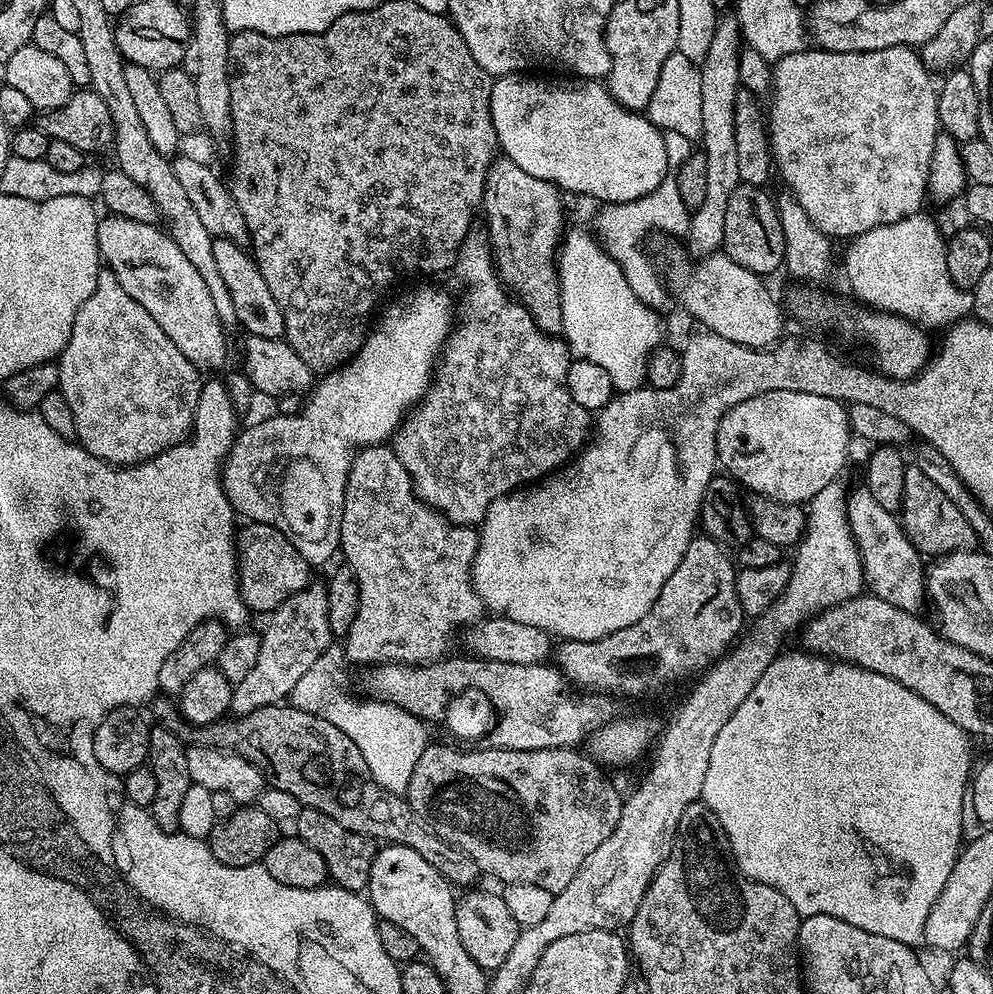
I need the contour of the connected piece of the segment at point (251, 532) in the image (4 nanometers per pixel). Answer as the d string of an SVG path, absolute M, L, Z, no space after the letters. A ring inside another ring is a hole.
M248 522L239 529L236 537L236 578L240 581L240 596L253 613L271 614L275 608L282 606L286 598L308 587L310 583L308 572L310 565L306 562L306 558L302 558L300 551L274 526Z

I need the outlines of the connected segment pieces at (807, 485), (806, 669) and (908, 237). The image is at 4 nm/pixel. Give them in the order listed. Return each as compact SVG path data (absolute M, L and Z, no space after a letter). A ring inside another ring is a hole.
M770 390L742 402L729 410L718 426L716 435L716 454L723 471L731 476L733 480L739 482L749 493L758 496L769 496L772 500L777 500L783 504L807 505L809 500L822 490L822 486L830 486L832 480L837 479L841 474L840 470L848 460L848 438L850 439L850 429L848 425L848 409L843 403L834 398L822 398L818 394L806 394L805 392L795 392L794 390Z
M807 650L799 651L792 652L789 656L781 654L770 666L766 666L766 674L762 674L762 678L758 678L758 686L754 686L754 690L750 690L750 694L746 694L746 702L742 702L742 706L738 706L738 710L734 710L734 714L730 714L726 726L722 726L722 730L718 730L718 738L714 738L714 746L710 750L710 767L706 770L702 802L706 806L710 806L710 810L714 810L714 814L718 814L718 822L722 822L722 830L726 830L726 838L732 847L732 858L735 860L737 868L751 880L757 880L766 886L774 886L774 890L786 894L786 898L790 898L790 906L794 906L794 910L800 917L830 914L830 918L842 918L842 922L850 922L850 926L858 926L870 934L882 934L882 938L894 938L894 942L902 942L909 946L923 945L927 915L930 914L935 900L942 894L946 880L950 877L950 872L954 870L956 857L962 849L962 794L969 784L970 773L974 768L972 748L968 745L970 737L957 724L950 722L938 710L934 710L934 706L930 706L930 702L918 698L918 694L914 694L914 690L906 690L906 686L894 682L894 678L886 678L882 674L874 674L870 670L859 668L856 664L845 664L842 660L834 660Z
M917 214L898 222L866 230L855 237L844 258L848 284L852 292L868 304L869 309L901 316L911 324L933 330L939 324L951 326L972 316L974 298L971 291L954 282L948 264L946 237L932 216Z

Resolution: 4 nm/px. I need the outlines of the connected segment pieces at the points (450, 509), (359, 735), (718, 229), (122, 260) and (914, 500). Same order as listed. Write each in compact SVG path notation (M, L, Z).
M469 235L456 257L454 268L455 271L460 271L460 276L464 279L465 284L464 305L461 308L459 305L458 319L455 321L452 331L448 333L448 339L444 342L442 363L435 369L434 379L427 396L420 399L419 404L404 417L404 423L396 429L396 434L390 441L402 466L406 466L406 470L410 474L416 495L421 500L425 500L431 508L435 508L445 520L469 526L479 525L483 521L486 510L499 496L515 492L517 488L527 486L569 463L585 447L590 436L590 413L582 406L578 406L578 402L574 402L574 398L570 398L570 390L566 386L566 374L573 361L567 343L559 335L546 333L536 327L530 313L521 306L519 300L509 295L500 279L499 272L496 271L489 241L483 235L480 236Z
M336 642L329 644L314 666L298 678L298 686L294 686L290 703L298 710L319 714L326 718L326 722L334 722L334 726L338 726L338 730L342 730L342 734L346 734L346 738L362 750L362 758L366 758L366 766L370 766L370 774L378 786L391 792L407 793L414 766L418 766L422 750L426 750L430 743L428 732L424 729L427 728L425 721L396 704L385 704L383 700L355 700L346 689L340 688L340 663L345 663L345 660L343 647Z
M726 14L723 15L716 23L715 34L713 41L710 42L710 47L707 50L706 58L702 62L702 65L699 67L701 74L701 95L702 95L702 137L700 139L700 144L704 146L702 148L702 155L706 158L706 197L703 198L702 202L699 204L698 208L692 212L691 226L690 230L686 233L686 240L690 242L691 250L697 255L695 257L703 258L707 255L713 254L715 251L719 251L721 246L724 243L725 238L725 226L726 226L726 213L727 213L727 203L730 202L730 195L734 192L737 186L742 182L740 175L738 174L738 146L737 138L734 133L734 110L736 109L737 104L737 94L740 91L740 54L742 51L742 33L740 31L740 24L736 20L735 15Z
M111 214L105 217L98 226L98 246L101 261L106 265L107 271L116 275L122 290L126 290L126 294L130 294L130 298L134 298L134 302L138 302L138 306L142 306L142 310L146 310L146 314L150 314L150 318L154 318L154 322L162 326L166 338L170 338L170 342L174 342L174 346L178 346L178 350L182 350L182 354L190 358L193 366L201 370L222 367L228 356L228 340L224 337L226 329L218 318L218 310L214 310L214 301L206 290L206 282L202 282L198 270L194 270L194 265L186 259L186 254L178 250L163 227Z
M909 466L906 470L906 486L902 506L898 513L898 519L904 529L905 536L912 541L914 547L925 557L939 558L948 552L971 552L977 547L974 526L966 522L966 517L918 470L915 466Z

